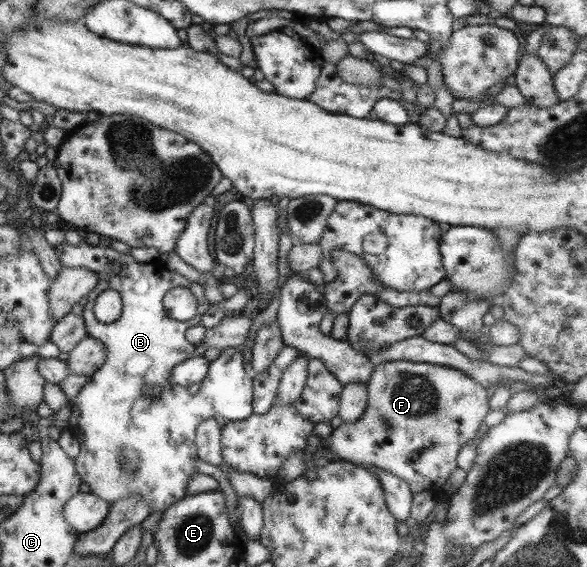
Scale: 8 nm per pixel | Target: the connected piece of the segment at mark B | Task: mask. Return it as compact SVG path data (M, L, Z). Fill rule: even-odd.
M83 240L77 245L61 242L54 246L56 259L62 268L81 267L93 271L99 281L86 295L83 305L82 321L84 331L88 336L101 341L106 351L106 359L91 376L86 378L82 389L69 400L71 409L65 429L78 441L79 452L75 458L75 470L82 482L88 485L89 492L107 503L107 507L119 499L135 497L147 503L149 513L162 513L171 503L182 499L186 493L188 480L198 471L194 464L197 459L197 449L194 443L198 424L213 416L220 416L226 421L242 421L251 414L252 376L244 369L243 356L235 347L222 349L217 359L209 363L204 379L196 394L190 394L185 387L176 386L169 381L168 376L174 365L185 359L192 358L195 345L184 339L184 331L192 325L199 325L201 317L207 310L208 303L204 298L203 283L190 282L177 272L169 271L161 262L139 263L127 253L119 253L109 246L92 246ZM112 261L121 263L118 273L109 271L107 265ZM173 287L186 287L197 299L197 312L188 321L170 319L161 304L164 294ZM104 289L113 289L121 295L121 315L112 323L98 323L92 308L96 296ZM159 387L159 394L151 397L149 389Z

